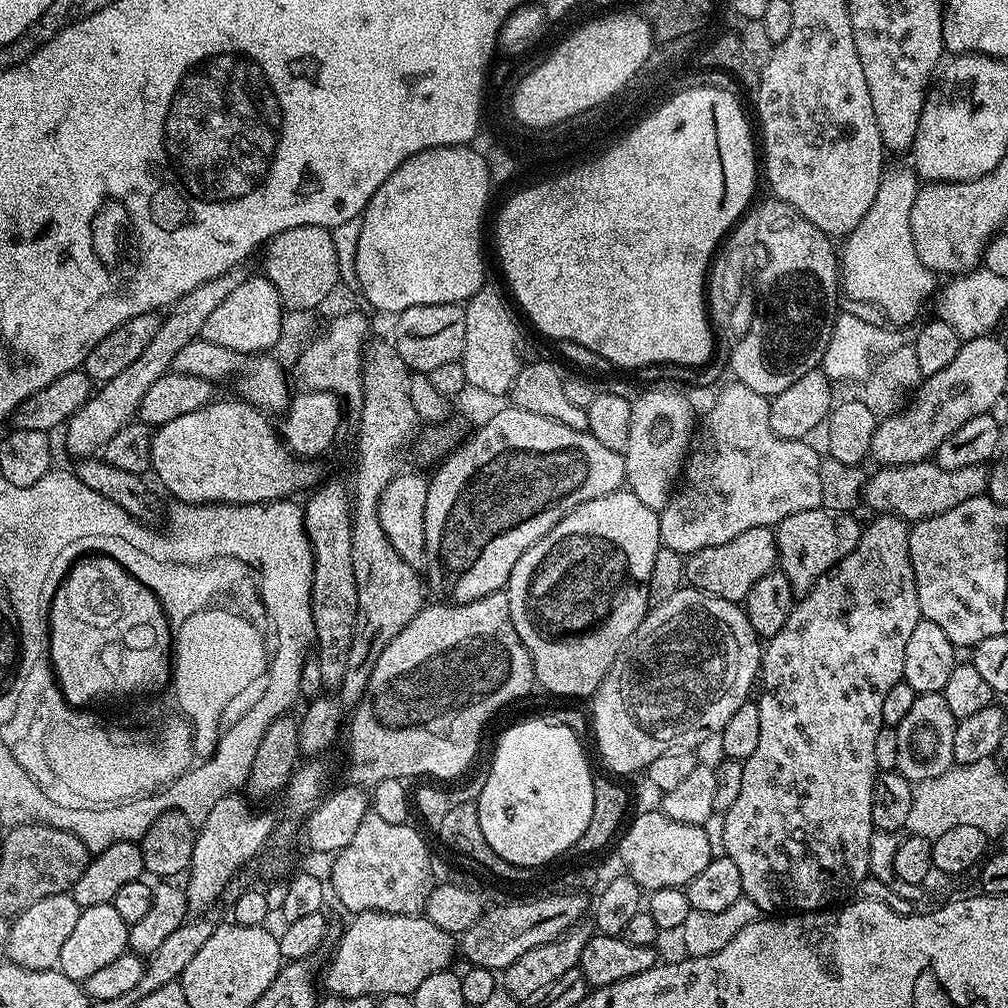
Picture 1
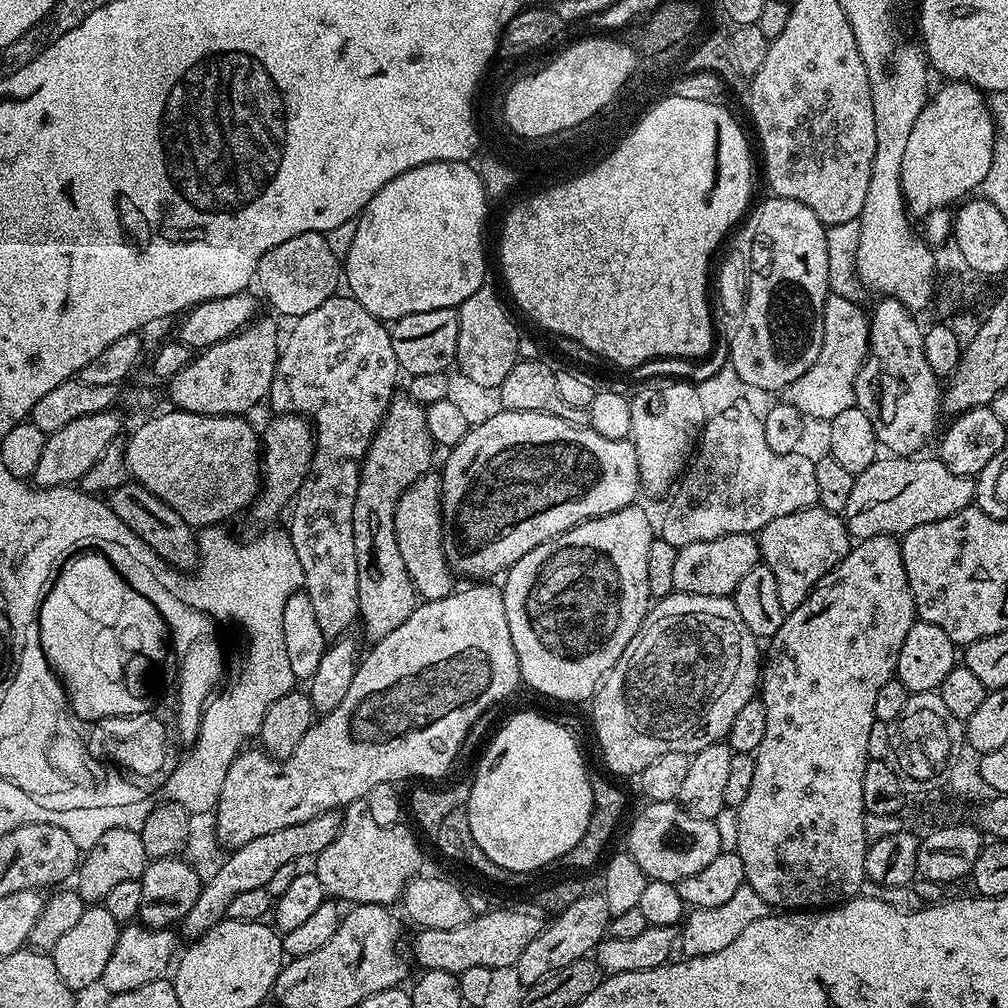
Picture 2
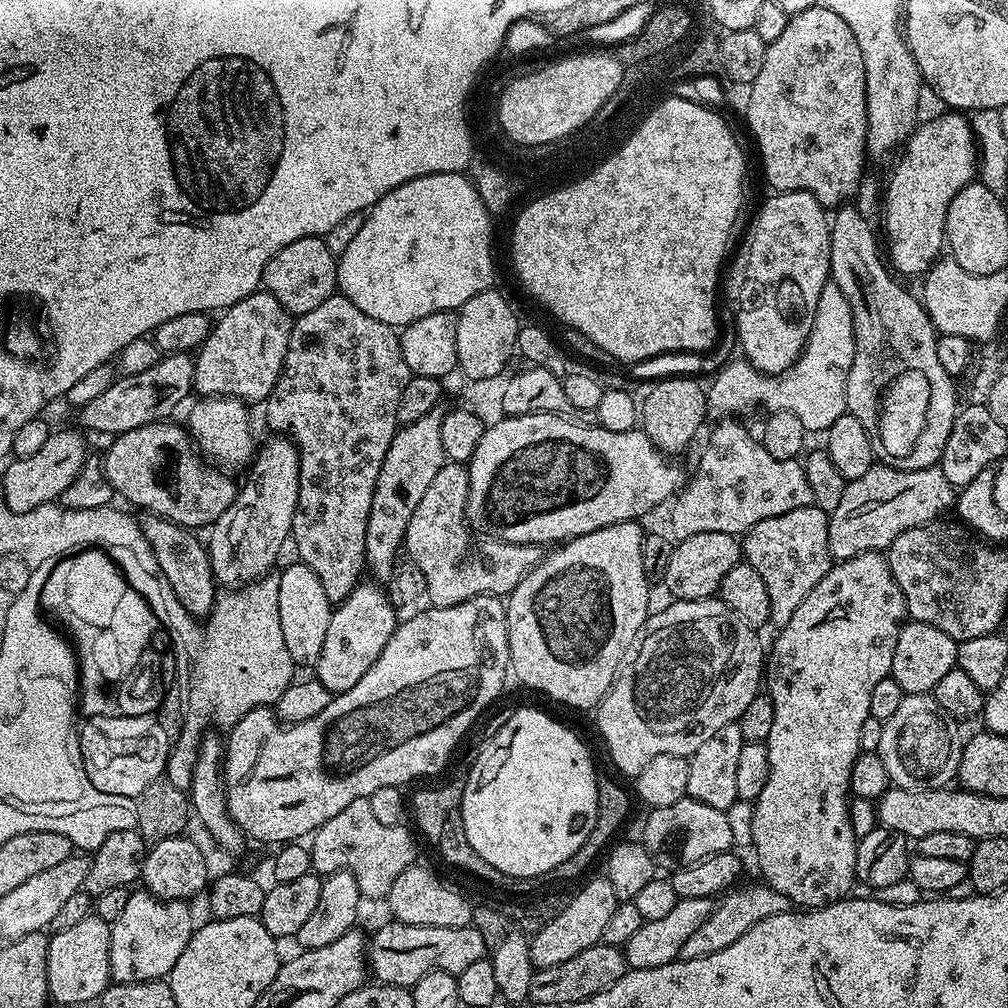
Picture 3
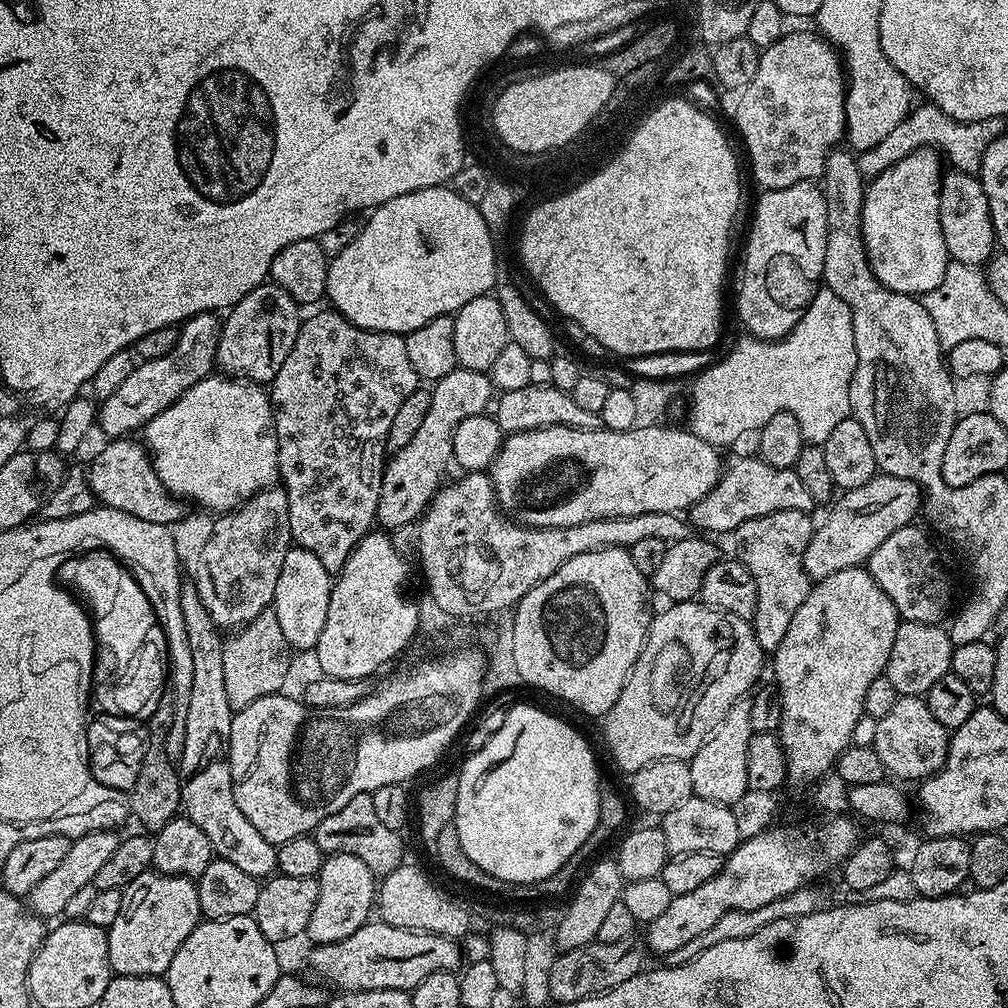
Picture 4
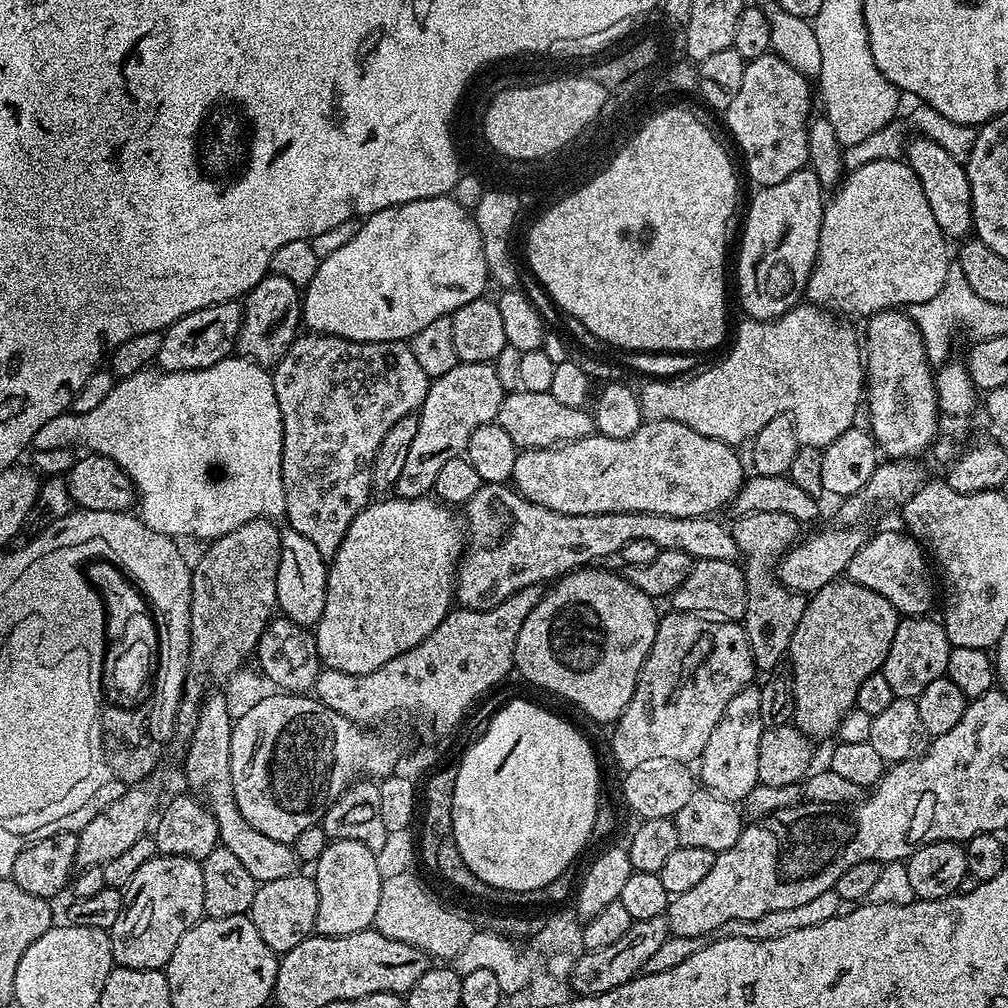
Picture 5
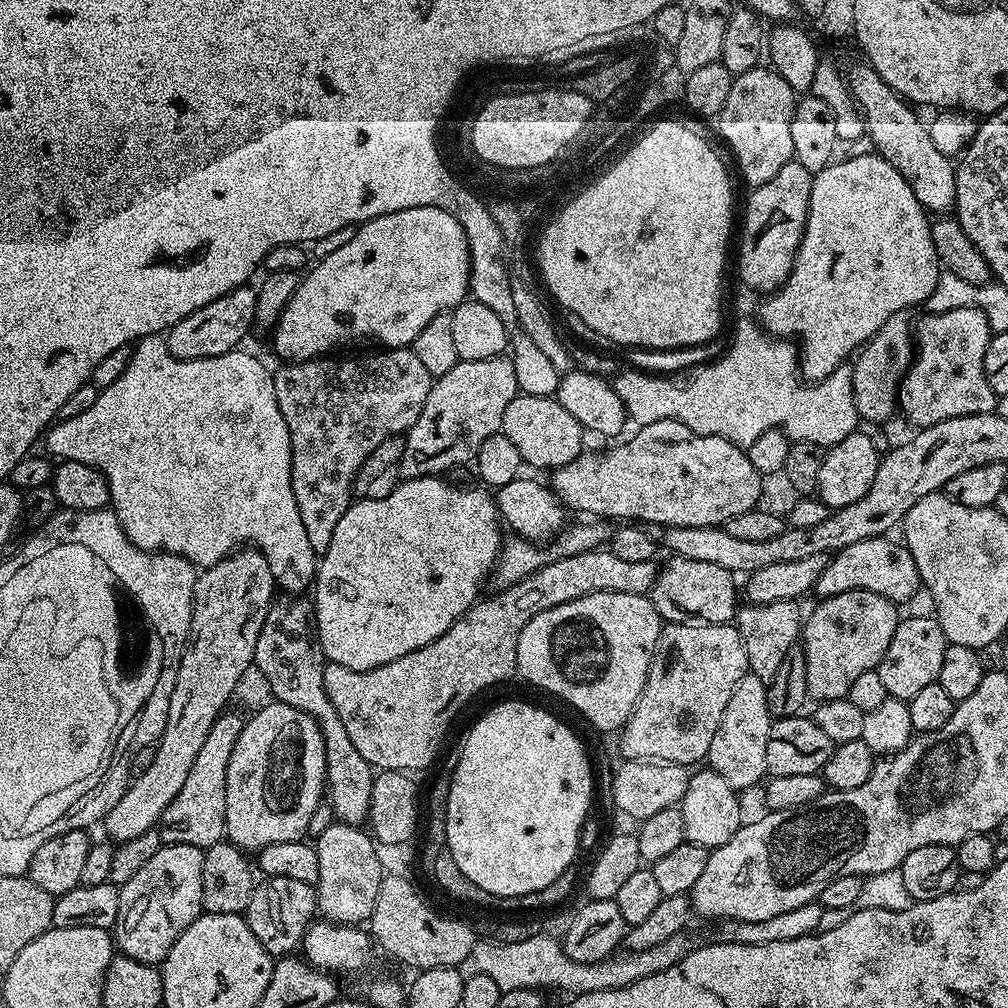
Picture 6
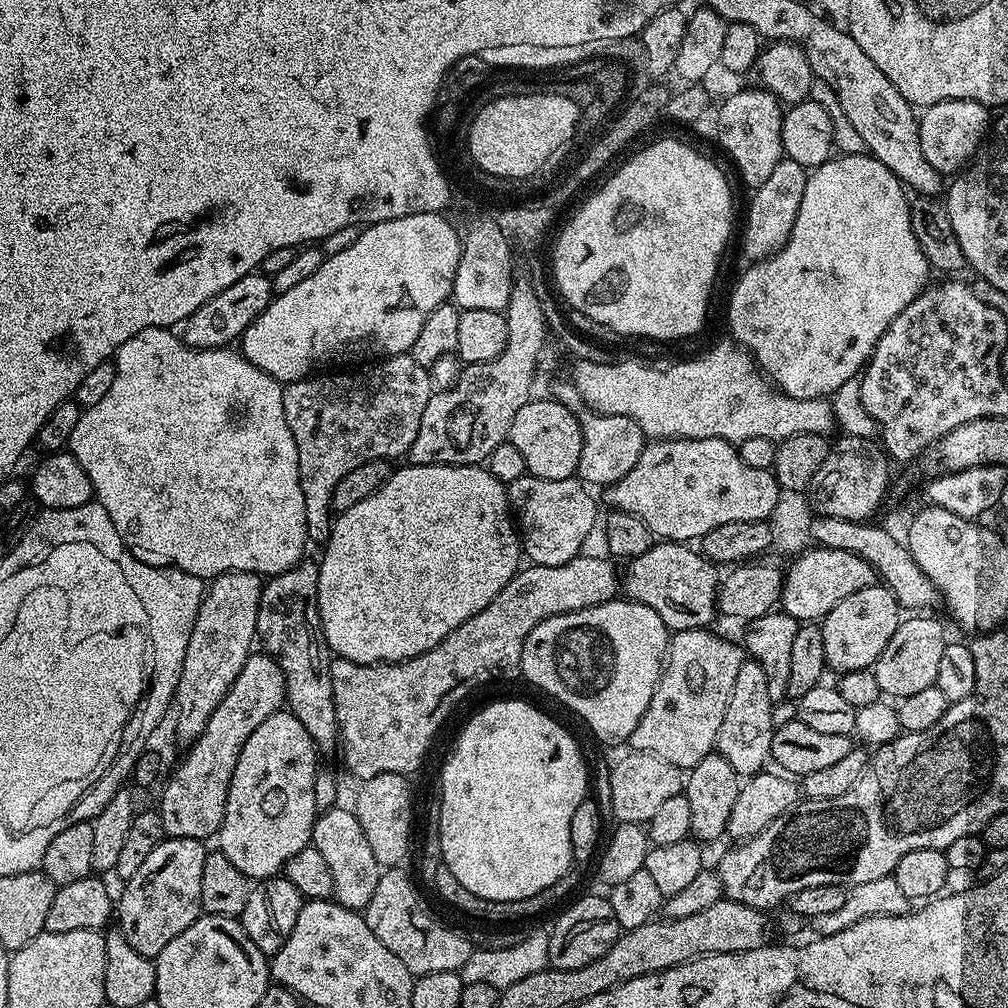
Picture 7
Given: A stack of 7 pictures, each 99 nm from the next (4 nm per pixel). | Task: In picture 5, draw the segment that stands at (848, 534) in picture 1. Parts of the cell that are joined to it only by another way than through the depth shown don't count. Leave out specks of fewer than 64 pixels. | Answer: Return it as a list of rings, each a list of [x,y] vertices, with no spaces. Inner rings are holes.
[[[774,510],[751,512],[745,516],[737,515],[735,519],[736,521],[731,521],[730,527],[732,537],[742,557],[742,567],[746,578],[746,614],[742,621],[742,627],[752,651],[753,665],[759,671],[761,668],[764,674],[772,674],[779,669],[776,667],[780,663],[785,663],[790,638],[794,638],[794,630],[798,630],[798,621],[801,620],[809,602],[809,597],[805,593],[790,590],[776,578],[776,567],[780,564],[784,553],[801,539],[802,524],[801,521],[790,518],[790,514],[778,514]]]

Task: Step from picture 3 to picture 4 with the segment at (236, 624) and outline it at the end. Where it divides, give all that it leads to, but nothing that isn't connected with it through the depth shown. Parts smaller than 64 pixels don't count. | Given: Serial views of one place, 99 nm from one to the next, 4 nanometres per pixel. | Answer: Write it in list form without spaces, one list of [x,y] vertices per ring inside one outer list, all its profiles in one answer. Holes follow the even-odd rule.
[[[275,611],[258,614],[258,618],[233,636],[236,637],[230,640],[230,695],[233,709],[239,710],[263,696],[275,696],[283,689],[280,687],[288,676],[288,660],[284,657],[286,645]]]

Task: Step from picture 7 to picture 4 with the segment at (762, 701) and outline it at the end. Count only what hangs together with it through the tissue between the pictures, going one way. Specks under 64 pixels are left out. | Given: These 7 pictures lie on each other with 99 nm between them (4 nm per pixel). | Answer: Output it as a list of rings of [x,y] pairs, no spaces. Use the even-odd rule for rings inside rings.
[[[745,698],[734,702],[730,710],[726,710],[726,718],[711,734],[708,735],[703,746],[692,755],[690,761],[690,782],[692,794],[698,798],[706,798],[715,804],[731,806],[748,792],[746,782],[746,746],[752,737],[750,726],[750,699]]]

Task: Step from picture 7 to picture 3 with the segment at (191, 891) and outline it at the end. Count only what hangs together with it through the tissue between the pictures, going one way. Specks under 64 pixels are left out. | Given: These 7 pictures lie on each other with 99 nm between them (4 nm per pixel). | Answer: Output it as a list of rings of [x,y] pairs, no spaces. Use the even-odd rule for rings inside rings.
[[[147,890],[129,891],[126,910],[110,924],[109,977],[118,984],[163,980],[182,958],[194,931],[192,912],[182,900],[159,900]]]

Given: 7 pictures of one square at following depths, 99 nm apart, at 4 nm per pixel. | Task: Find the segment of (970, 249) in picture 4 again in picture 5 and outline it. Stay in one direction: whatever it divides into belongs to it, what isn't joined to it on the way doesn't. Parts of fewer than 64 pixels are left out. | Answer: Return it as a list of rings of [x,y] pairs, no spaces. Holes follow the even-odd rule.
[[[923,138],[907,141],[906,162],[914,170],[914,174],[918,174],[926,202],[930,202],[930,210],[945,237],[952,242],[963,241],[972,232],[972,199],[967,167],[936,142]]]

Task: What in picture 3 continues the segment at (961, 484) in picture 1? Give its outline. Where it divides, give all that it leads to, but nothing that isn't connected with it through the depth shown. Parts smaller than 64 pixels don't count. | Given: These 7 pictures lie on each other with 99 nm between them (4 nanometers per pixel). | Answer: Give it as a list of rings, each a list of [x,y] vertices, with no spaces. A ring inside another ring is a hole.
[[[877,463],[862,478],[849,480],[844,485],[842,502],[838,510],[828,518],[828,550],[833,561],[849,560],[863,552],[886,550],[902,534],[911,528],[921,528],[941,519],[944,511],[953,507],[957,489],[946,482],[939,466],[918,470],[891,468]]]

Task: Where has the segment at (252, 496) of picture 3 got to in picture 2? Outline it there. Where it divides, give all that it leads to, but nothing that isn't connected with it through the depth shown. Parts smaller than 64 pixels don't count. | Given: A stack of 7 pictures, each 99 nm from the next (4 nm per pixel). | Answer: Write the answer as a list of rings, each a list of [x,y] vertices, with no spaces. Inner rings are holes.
[[[271,417],[273,420],[262,428],[262,487],[250,505],[250,513],[256,520],[272,520],[295,500],[302,482],[307,478],[316,449],[314,429],[305,417]]]

